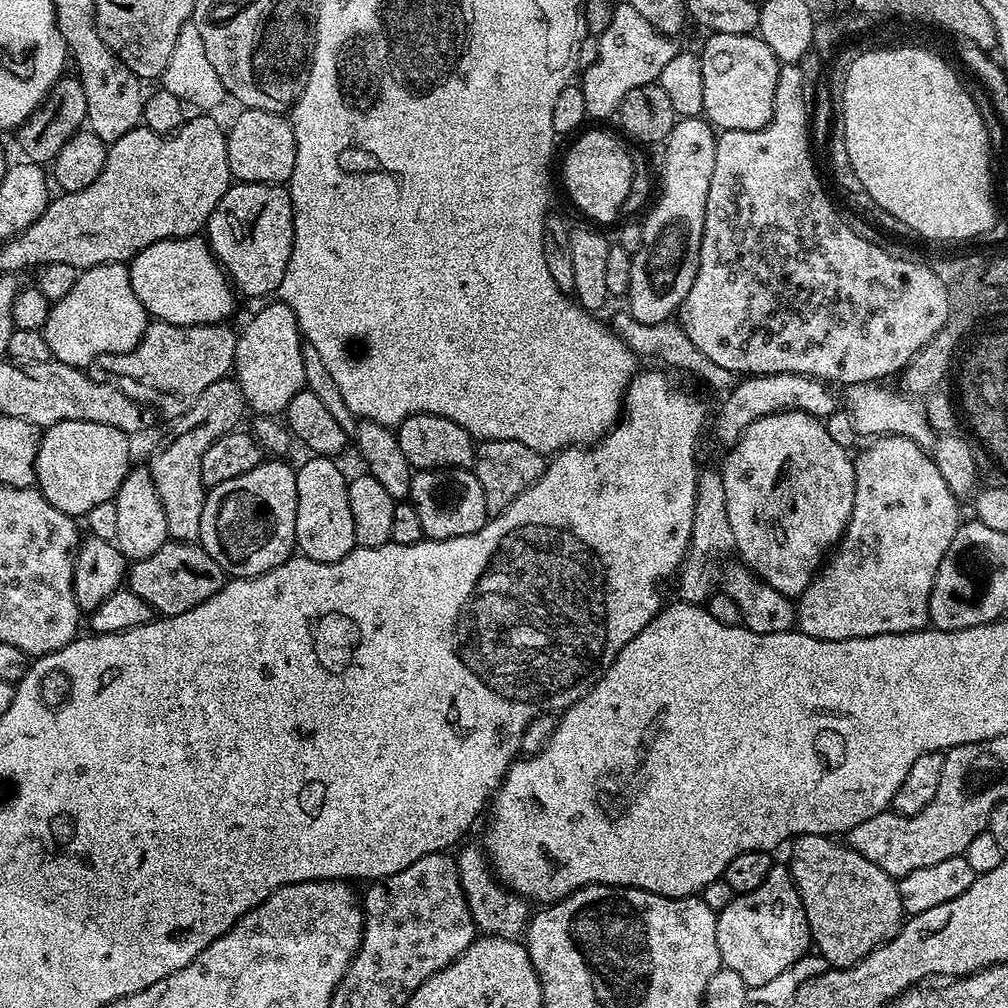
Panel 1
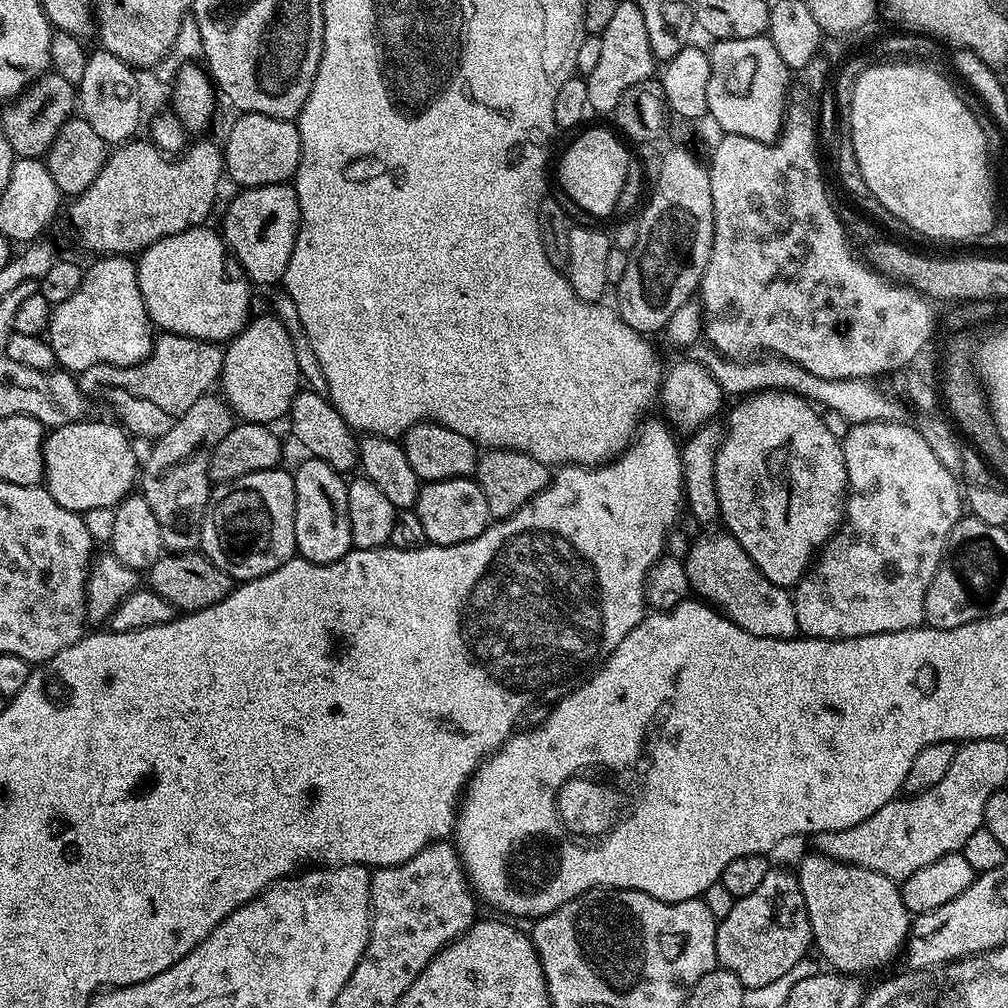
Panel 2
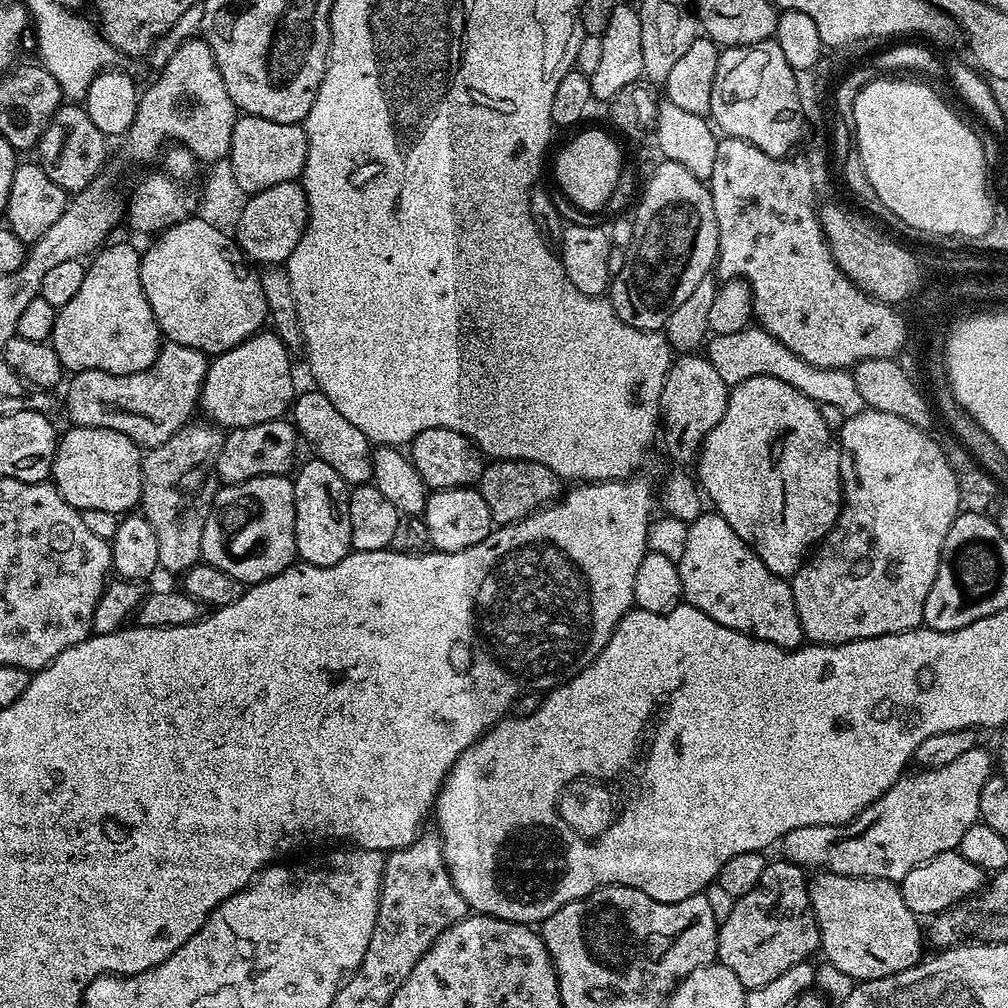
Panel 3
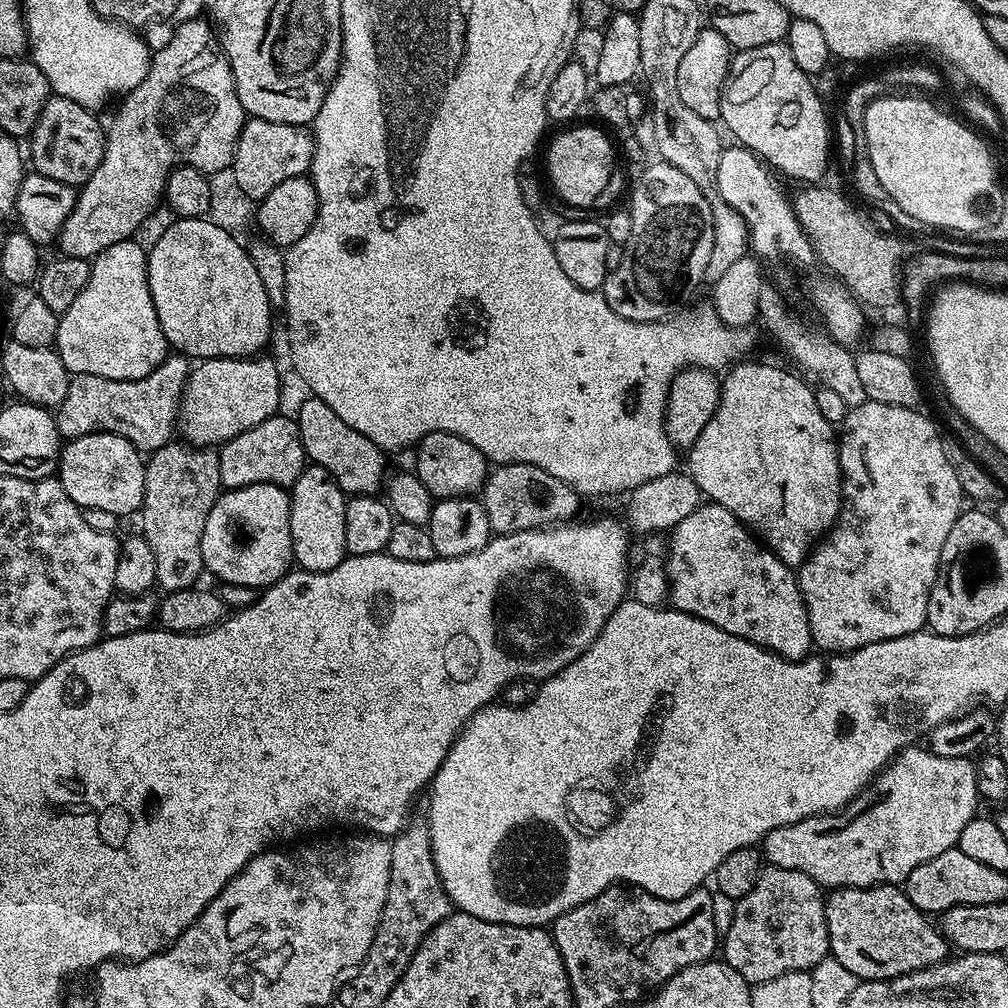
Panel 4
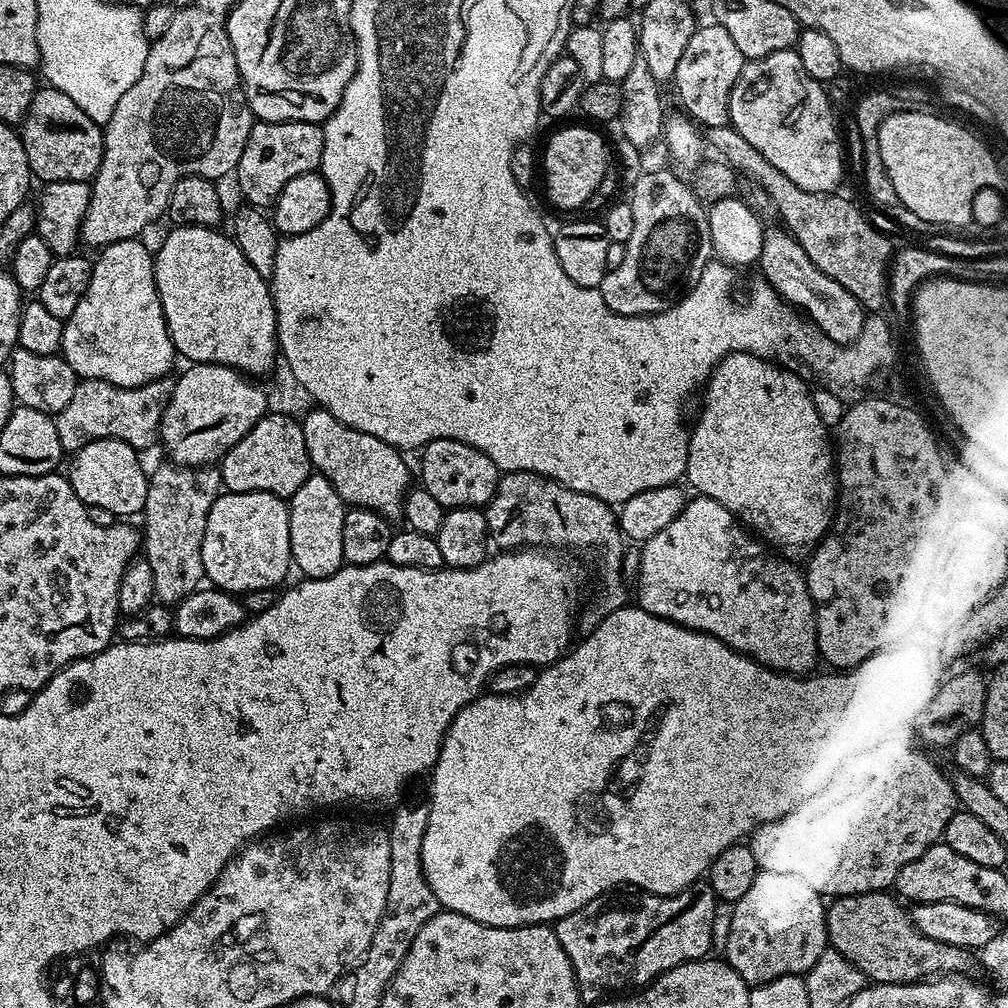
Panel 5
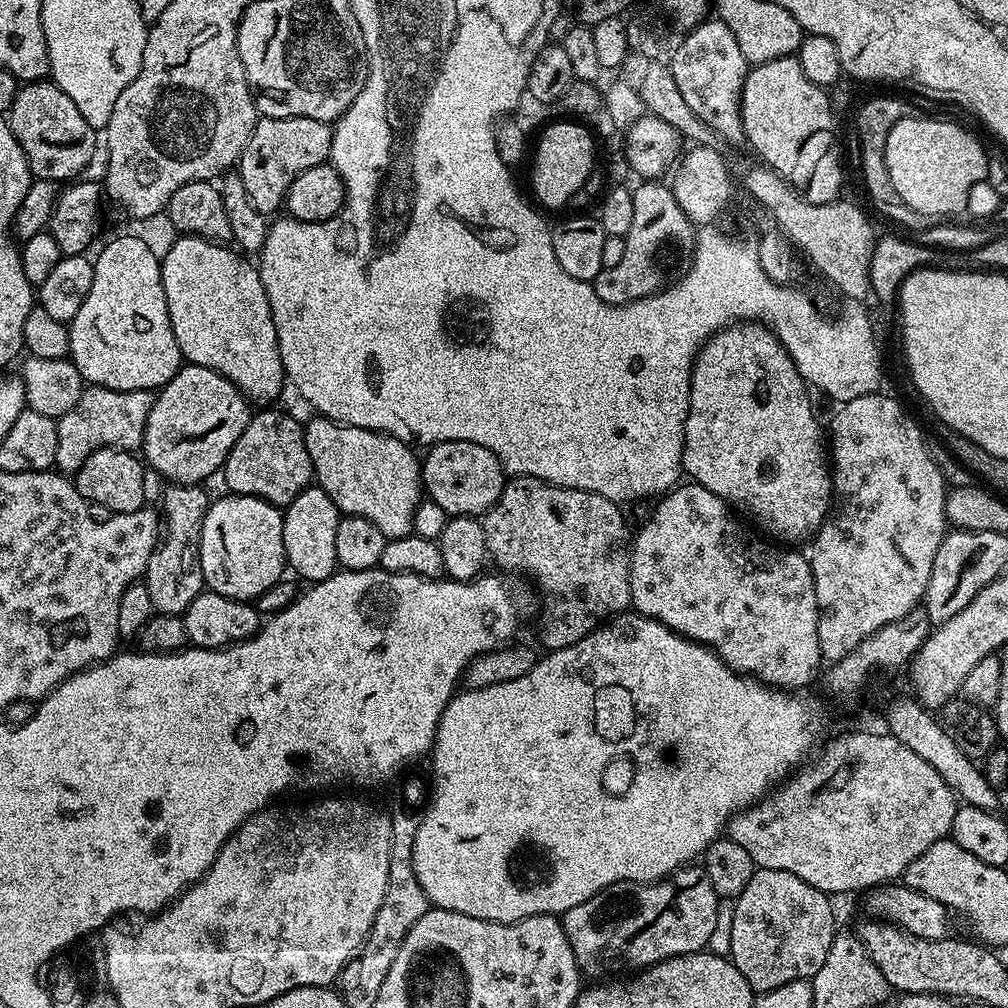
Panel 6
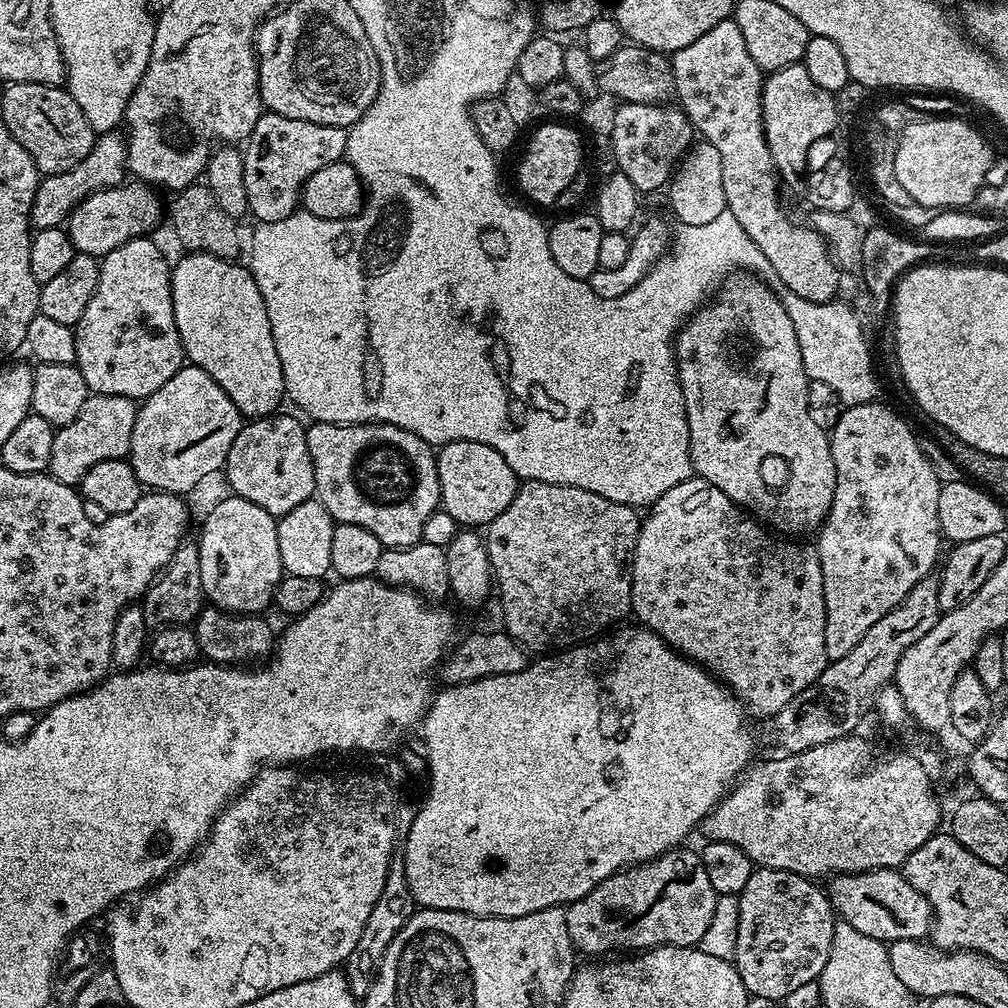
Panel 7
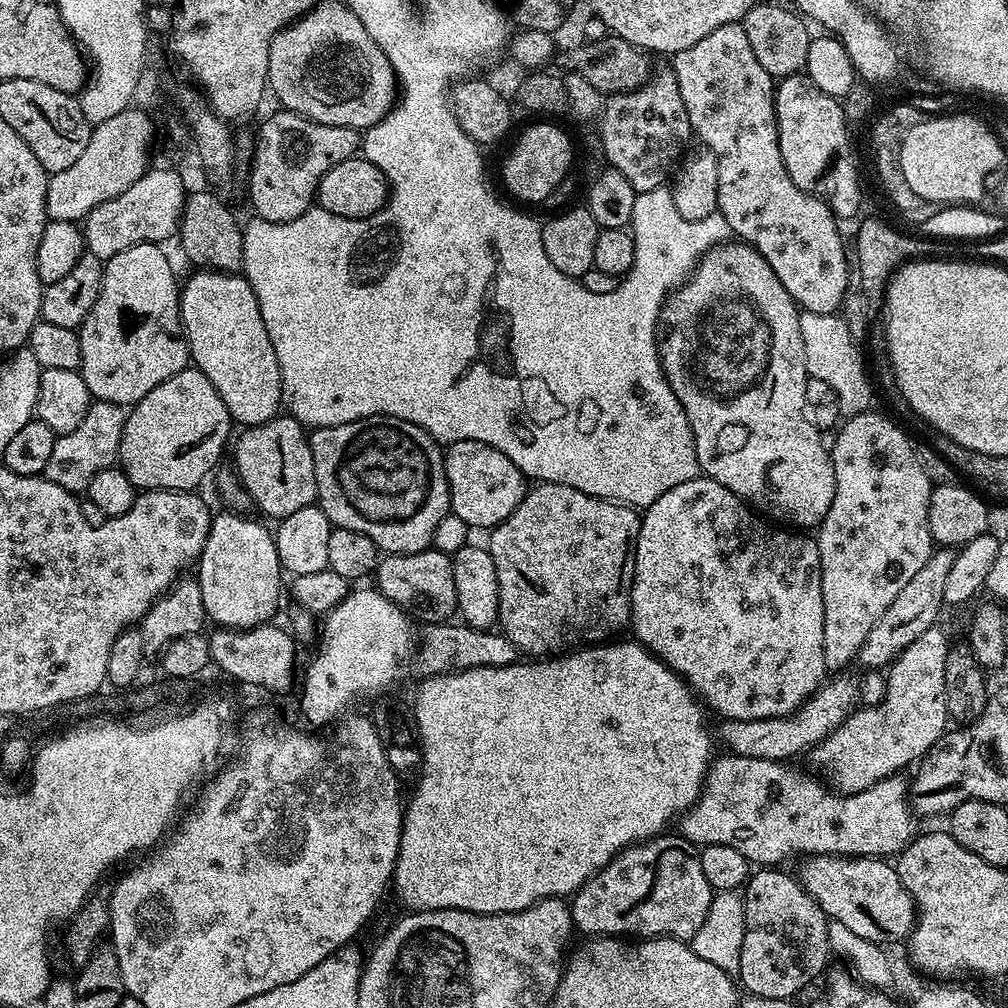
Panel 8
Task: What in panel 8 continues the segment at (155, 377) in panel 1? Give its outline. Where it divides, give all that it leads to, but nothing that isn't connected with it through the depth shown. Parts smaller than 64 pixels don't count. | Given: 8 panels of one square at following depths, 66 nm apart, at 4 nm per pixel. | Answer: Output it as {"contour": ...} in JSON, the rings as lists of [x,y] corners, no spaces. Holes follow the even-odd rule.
{"contour":[[[96,400],[90,406],[90,410],[86,410],[86,418],[82,418],[76,429],[70,430],[70,434],[57,436],[54,450],[50,453],[50,462],[46,462],[43,476],[54,482],[54,486],[62,486],[62,490],[67,492],[87,493],[90,478],[94,478],[98,470],[106,470],[117,463],[125,415],[125,409],[121,405]]]}

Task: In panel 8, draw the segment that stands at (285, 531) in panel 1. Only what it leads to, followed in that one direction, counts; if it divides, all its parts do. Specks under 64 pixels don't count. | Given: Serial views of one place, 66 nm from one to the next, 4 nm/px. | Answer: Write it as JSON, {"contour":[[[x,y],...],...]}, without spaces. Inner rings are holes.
{"contour":[[[224,510],[213,515],[210,534],[198,561],[198,579],[208,620],[222,628],[253,628],[269,623],[280,600],[282,569],[276,537],[250,516]]]}

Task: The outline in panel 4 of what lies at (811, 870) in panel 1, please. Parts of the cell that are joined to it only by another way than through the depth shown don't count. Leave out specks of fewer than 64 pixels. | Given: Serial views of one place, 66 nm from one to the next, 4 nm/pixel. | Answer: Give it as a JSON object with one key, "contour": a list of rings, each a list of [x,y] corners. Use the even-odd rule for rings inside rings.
{"contour":[[[875,884],[869,888],[838,888],[827,893],[824,901],[828,951],[860,982],[866,980],[893,980],[949,959],[950,944],[939,927],[919,912],[917,901],[912,900],[903,887],[894,884]]]}

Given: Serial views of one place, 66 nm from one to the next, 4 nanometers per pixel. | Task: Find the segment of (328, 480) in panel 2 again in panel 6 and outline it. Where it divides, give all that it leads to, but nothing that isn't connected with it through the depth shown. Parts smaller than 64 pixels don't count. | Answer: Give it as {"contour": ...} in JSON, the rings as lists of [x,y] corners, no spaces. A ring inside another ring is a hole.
{"contour":[[[310,486],[283,509],[283,514],[282,546],[287,567],[308,580],[304,582],[325,580],[334,575],[338,570],[336,532],[342,513],[330,502],[330,494],[318,486]]]}

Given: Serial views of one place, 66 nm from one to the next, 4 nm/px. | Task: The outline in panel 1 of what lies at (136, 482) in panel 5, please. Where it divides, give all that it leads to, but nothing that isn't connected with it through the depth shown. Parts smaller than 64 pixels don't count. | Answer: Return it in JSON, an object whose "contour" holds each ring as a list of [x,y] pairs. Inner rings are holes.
{"contour":[[[58,422],[43,429],[36,459],[35,487],[58,510],[67,516],[84,518],[94,506],[107,500],[115,501],[116,491],[122,486],[128,469],[133,467],[132,448],[128,445],[129,433],[114,426],[102,426],[102,422]]]}

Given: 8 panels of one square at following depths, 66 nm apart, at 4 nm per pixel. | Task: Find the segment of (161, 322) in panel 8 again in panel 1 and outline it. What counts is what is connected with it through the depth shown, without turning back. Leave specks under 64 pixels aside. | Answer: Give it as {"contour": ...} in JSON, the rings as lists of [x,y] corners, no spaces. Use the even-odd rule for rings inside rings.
{"contour":[[[95,264],[93,268],[85,268],[80,272],[78,282],[74,282],[74,290],[66,294],[66,298],[55,301],[42,329],[46,338],[46,346],[50,346],[52,359],[69,364],[75,368],[87,369],[98,354],[122,354],[134,350],[144,337],[150,317],[142,306],[138,294],[134,294],[134,286],[130,286],[130,274],[124,264]]]}

